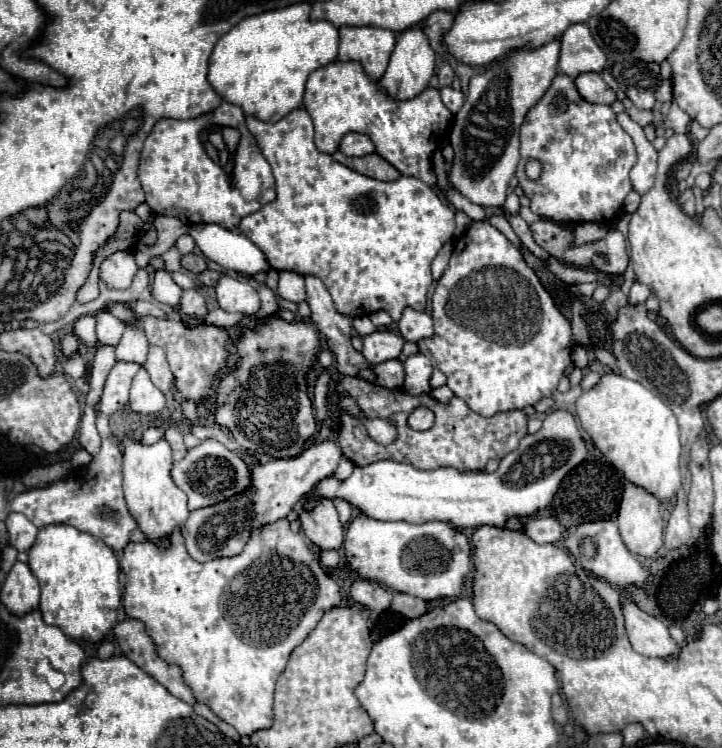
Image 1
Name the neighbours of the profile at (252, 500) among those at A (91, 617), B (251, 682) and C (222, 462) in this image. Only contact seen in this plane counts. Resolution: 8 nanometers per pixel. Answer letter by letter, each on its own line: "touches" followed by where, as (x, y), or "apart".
A: apart
B: touches (224, 556)
C: touches (230, 497)

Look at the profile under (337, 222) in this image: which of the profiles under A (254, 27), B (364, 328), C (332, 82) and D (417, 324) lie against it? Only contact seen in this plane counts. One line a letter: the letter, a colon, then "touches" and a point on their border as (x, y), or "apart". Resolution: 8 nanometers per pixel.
A: touches (272, 121)
B: touches (360, 315)
C: touches (314, 132)
D: touches (406, 307)

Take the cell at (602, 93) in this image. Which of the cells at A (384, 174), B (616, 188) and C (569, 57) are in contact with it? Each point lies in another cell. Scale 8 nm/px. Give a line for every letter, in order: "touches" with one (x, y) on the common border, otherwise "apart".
A: apart
B: touches (585, 99)
C: touches (586, 73)

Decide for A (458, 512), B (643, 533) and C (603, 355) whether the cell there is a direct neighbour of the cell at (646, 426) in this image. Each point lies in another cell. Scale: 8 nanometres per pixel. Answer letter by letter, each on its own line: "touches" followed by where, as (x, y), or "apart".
A: touches (577, 422)
B: touches (645, 489)
C: touches (612, 370)

